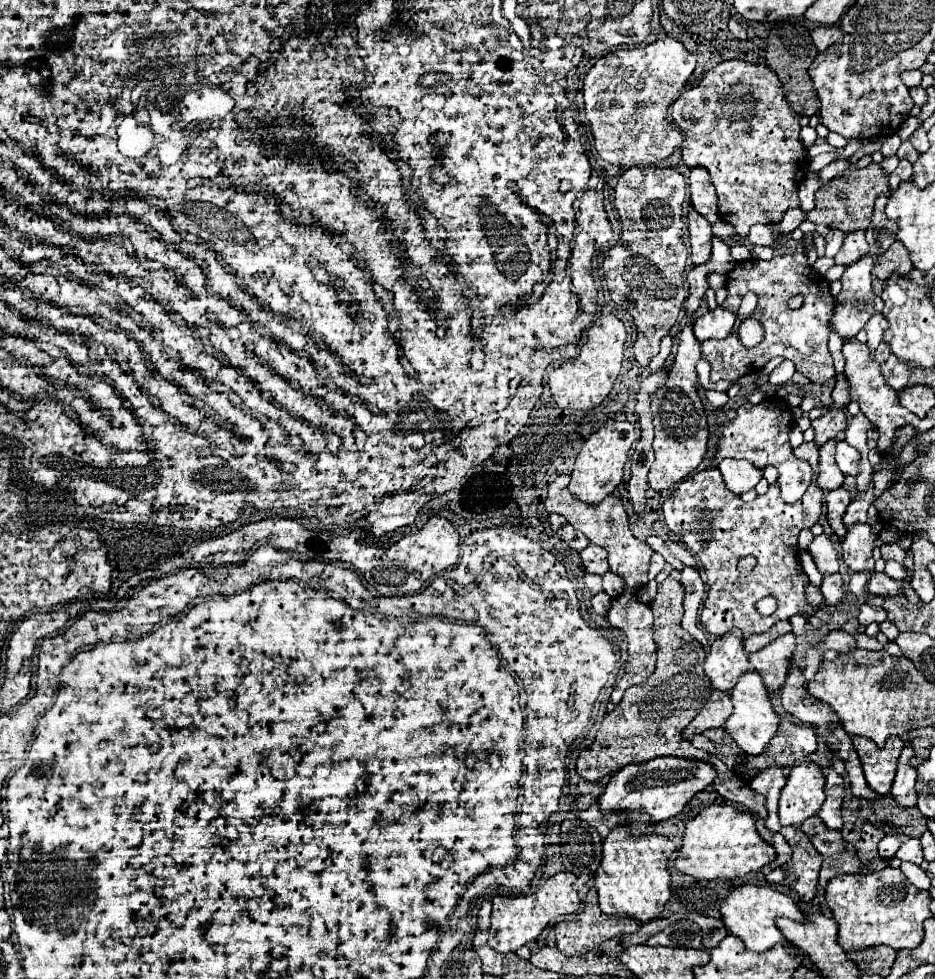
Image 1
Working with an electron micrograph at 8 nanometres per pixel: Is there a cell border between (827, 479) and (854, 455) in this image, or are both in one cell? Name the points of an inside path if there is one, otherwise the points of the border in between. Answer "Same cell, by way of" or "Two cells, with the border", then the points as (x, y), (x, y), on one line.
Two cells, with the border (837, 442), (835, 450), (835, 460), (838, 464), (838, 467), (840, 468), (840, 471), (842, 471), (842, 473), (844, 473), (845, 476)

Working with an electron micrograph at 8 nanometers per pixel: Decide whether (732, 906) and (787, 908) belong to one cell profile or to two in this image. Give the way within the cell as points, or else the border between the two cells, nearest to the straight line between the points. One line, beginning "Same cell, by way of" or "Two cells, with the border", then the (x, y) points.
Same cell, by way of (752, 900)

